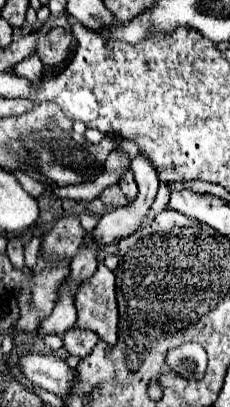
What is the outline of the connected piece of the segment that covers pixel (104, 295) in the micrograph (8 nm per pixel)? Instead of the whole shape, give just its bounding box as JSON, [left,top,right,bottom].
[75,262,117,344]

